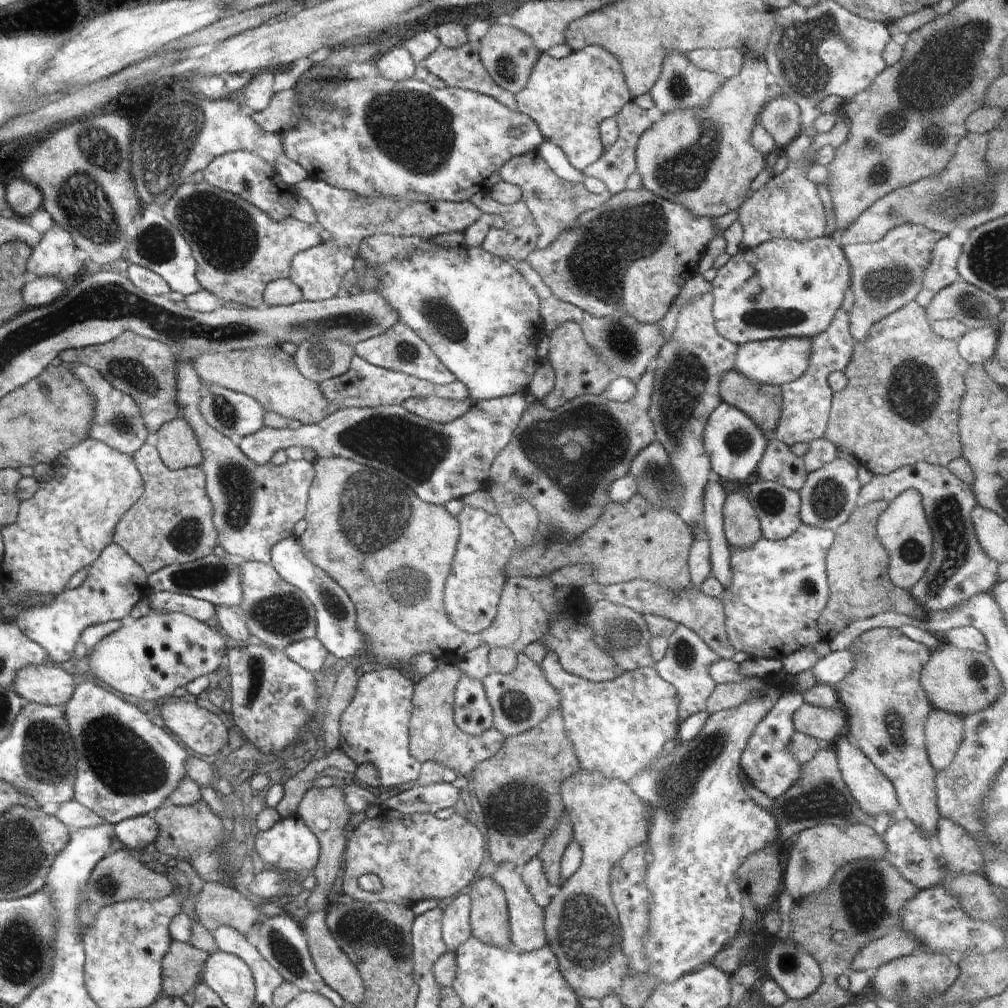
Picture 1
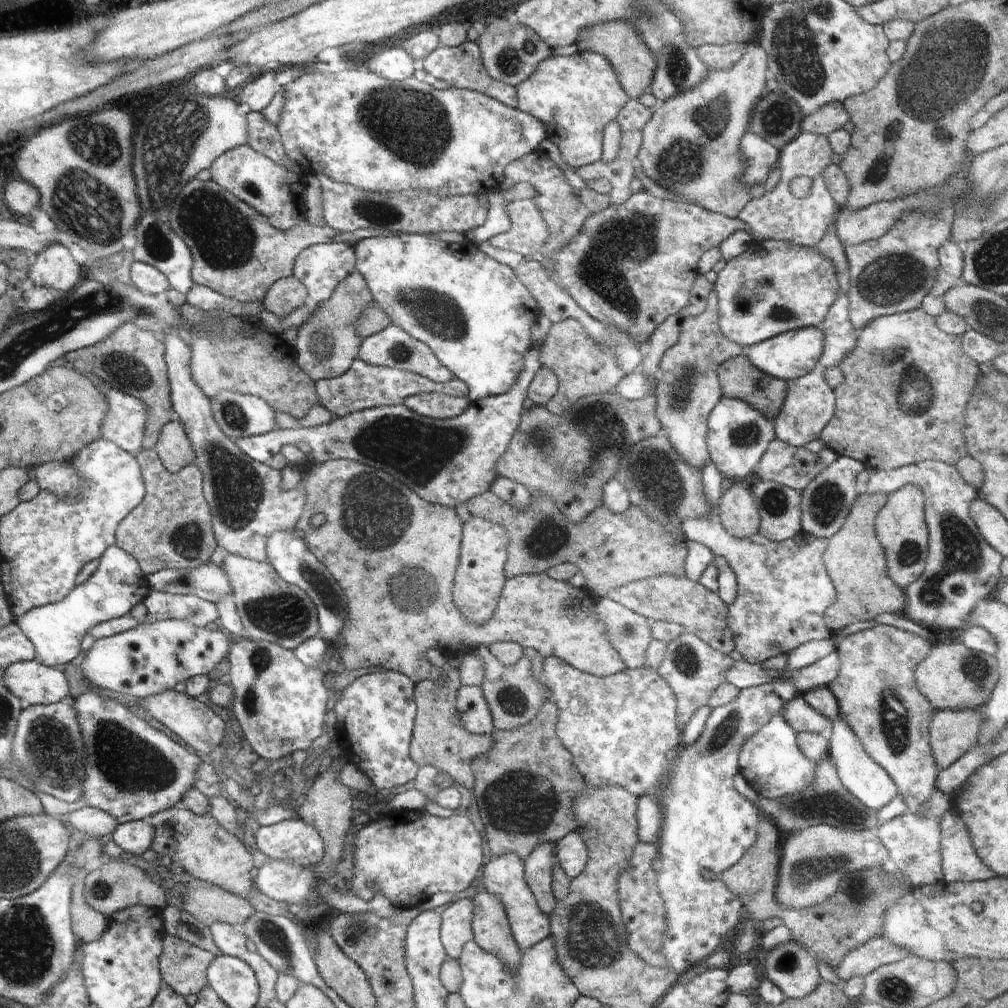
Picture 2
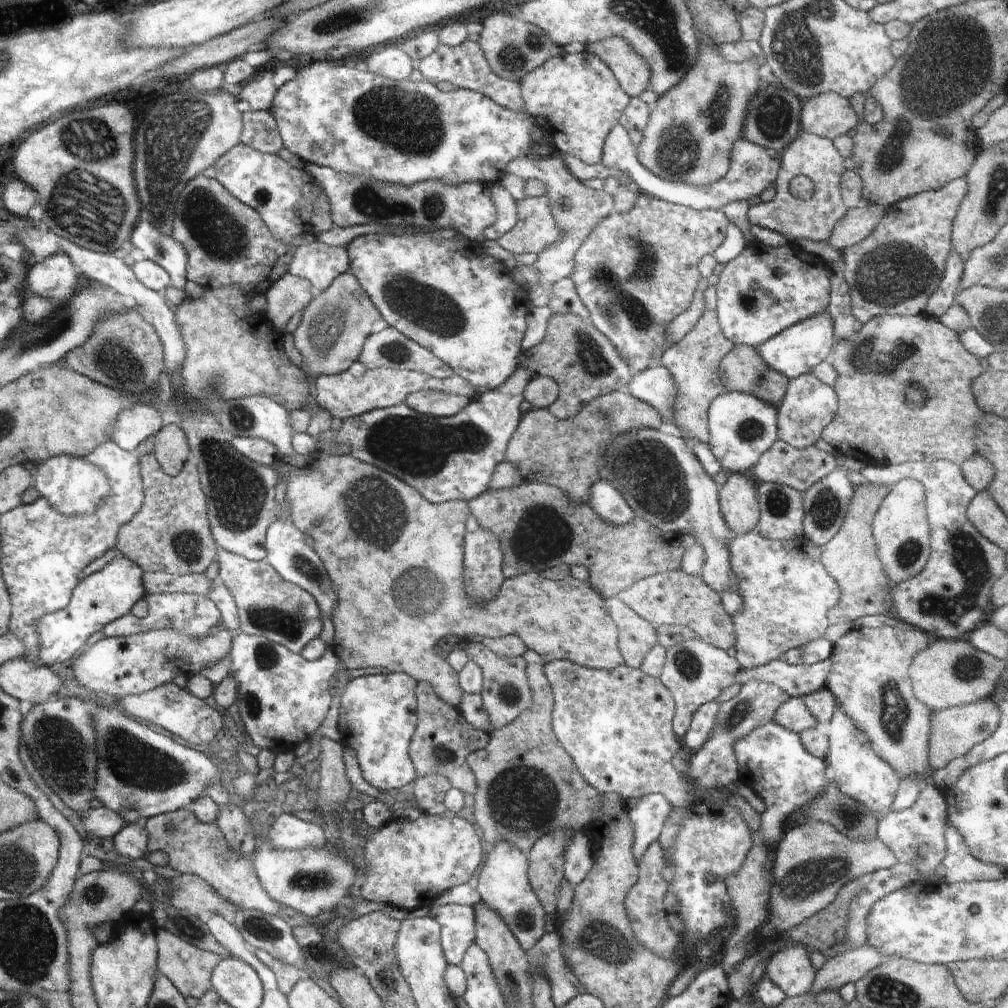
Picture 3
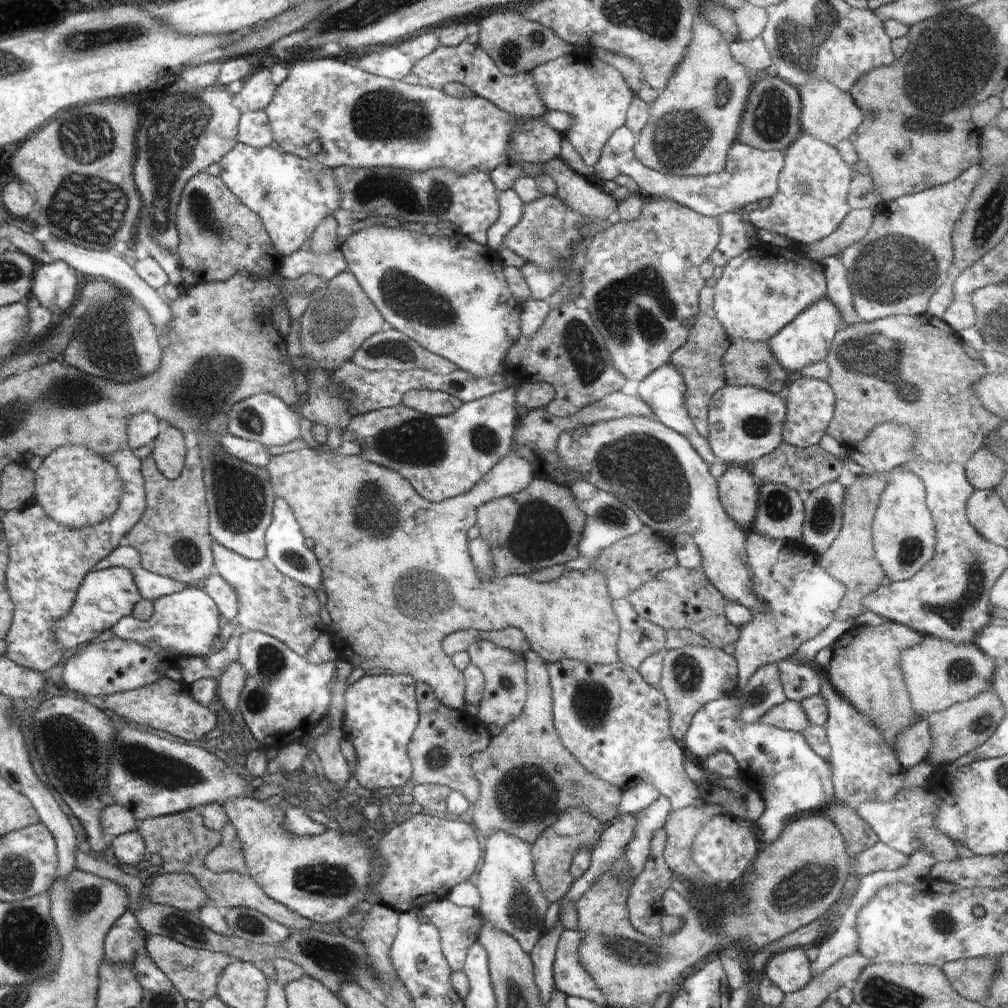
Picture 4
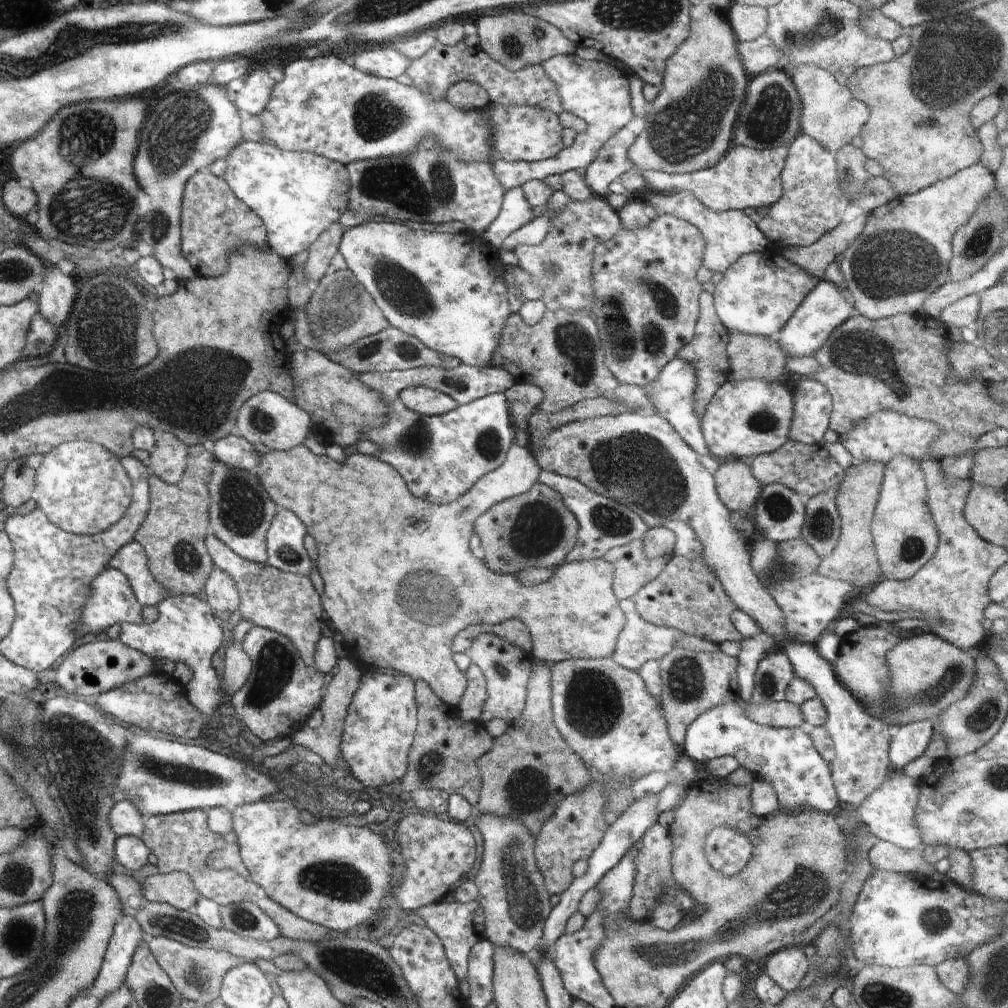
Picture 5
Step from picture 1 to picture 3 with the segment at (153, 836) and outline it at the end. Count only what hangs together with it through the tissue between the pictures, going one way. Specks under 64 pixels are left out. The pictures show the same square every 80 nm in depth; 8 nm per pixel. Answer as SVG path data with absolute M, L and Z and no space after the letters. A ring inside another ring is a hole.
M142 821L126 824L113 836L112 840L118 854L126 858L136 860L148 855L148 835L147 830L142 826Z

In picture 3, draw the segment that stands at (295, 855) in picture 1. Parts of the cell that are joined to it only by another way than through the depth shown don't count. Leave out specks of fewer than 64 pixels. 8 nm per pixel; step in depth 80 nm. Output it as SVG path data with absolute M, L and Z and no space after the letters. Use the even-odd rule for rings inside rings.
M294 812L283 813L270 821L269 839L276 848L297 849L310 845L321 847L326 841L320 825L296 817Z

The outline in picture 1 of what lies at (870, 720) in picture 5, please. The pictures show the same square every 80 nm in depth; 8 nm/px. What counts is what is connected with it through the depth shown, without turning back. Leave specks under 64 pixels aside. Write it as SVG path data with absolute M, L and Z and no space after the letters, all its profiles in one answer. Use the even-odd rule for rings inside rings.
M846 732L840 733L831 745L835 750L842 780L846 783L848 790L861 809L869 818L872 818L872 821L881 812L888 812L892 817L891 822L896 821L902 813L892 782L876 768L876 765L857 746L853 746Z

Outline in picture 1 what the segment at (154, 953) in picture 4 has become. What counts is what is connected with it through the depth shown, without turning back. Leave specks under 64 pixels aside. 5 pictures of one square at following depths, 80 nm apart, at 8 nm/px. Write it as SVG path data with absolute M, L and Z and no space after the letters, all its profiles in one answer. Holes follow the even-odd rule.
M172 939L170 951L163 956L163 992L181 997L201 982L200 972L209 953L193 947L189 942Z

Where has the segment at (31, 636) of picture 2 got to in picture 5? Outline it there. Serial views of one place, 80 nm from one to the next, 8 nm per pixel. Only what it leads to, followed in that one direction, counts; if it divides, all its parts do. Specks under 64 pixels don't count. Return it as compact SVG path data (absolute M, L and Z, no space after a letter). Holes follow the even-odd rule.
M108 566L102 575L98 576L91 585L91 596L83 609L84 633L81 633L81 637L87 633L99 633L102 630L107 630L109 626L118 623L134 623L140 624L143 622L143 616L141 615L143 606L138 602L134 591L132 590L128 577L119 569Z

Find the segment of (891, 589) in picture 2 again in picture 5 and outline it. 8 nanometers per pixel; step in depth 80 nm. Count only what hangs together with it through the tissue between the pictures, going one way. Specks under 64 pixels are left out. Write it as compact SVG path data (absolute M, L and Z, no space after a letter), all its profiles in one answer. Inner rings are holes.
M864 461L862 464L852 465L845 470L845 477L839 484L836 495L836 506L841 518L840 542L818 565L817 572L828 578L838 578L852 582L854 592L864 594L874 586L872 582L879 582L879 564L876 560L876 550L870 534L870 524L874 518L874 506L878 502L878 492L885 475L885 466L879 462Z

